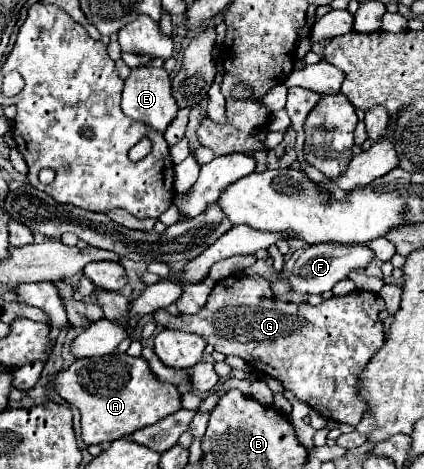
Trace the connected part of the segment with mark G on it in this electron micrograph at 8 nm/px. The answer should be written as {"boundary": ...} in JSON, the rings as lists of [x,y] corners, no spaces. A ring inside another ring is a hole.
{"boundary":[[[246,274],[228,276],[216,282],[214,290],[208,296],[206,306],[198,314],[170,316],[166,310],[156,310],[154,318],[164,328],[194,332],[206,338],[206,342],[212,344],[216,352],[222,352],[224,356],[238,356],[246,360],[254,370],[258,370],[258,374],[280,380],[284,390],[290,390],[298,400],[306,402],[320,416],[356,426],[366,410],[366,404],[356,396],[358,372],[384,344],[384,328],[382,322],[378,320],[380,310],[386,310],[384,300],[380,298],[380,294],[354,290],[346,296],[334,296],[318,306],[310,306],[308,302],[300,302],[300,304],[280,302],[278,298],[272,296],[270,288],[272,282],[262,276],[246,276]]]}

